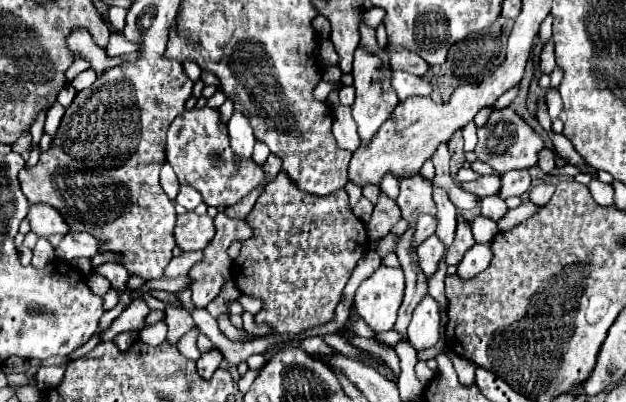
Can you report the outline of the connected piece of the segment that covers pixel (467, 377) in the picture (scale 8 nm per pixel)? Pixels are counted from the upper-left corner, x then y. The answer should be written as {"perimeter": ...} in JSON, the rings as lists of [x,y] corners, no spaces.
{"perimeter":[[[449,352],[449,356],[453,356],[453,364],[457,366],[457,374],[459,374],[459,382],[463,386],[473,386],[475,384],[475,364],[465,360],[465,358],[459,358],[455,354]]]}

